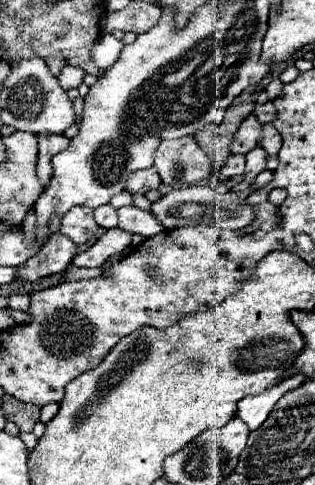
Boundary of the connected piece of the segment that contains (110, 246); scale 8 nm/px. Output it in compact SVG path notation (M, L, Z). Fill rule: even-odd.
M107 229L87 251L73 257L71 265L77 267L101 267L107 257L121 253L133 239L133 233L127 233L125 229Z

